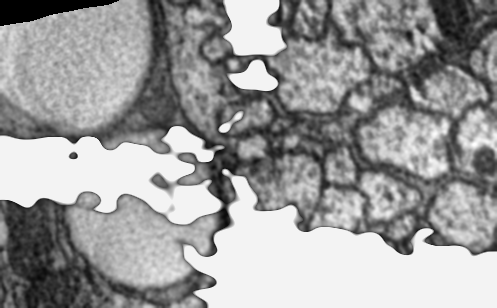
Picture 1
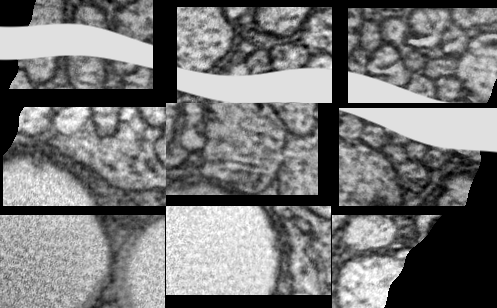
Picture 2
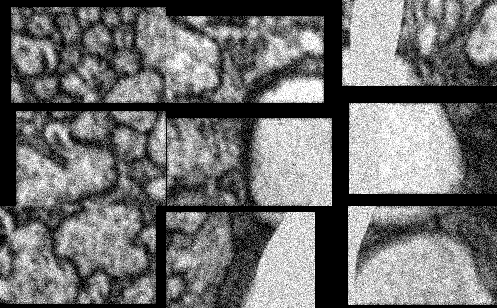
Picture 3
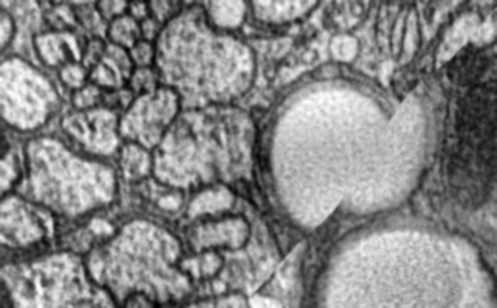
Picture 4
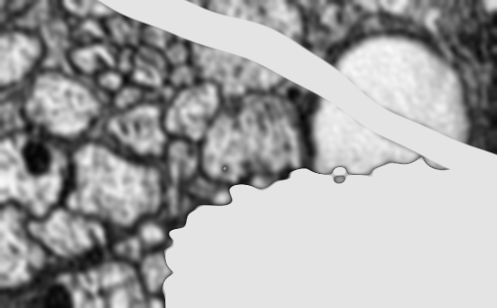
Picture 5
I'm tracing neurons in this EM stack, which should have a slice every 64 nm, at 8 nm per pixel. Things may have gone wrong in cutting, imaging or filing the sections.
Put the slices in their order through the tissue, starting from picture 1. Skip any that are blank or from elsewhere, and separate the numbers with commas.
1, 5, 4, 2, 3

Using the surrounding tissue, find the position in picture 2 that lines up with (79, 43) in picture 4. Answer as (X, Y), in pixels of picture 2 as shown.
(424, 48)

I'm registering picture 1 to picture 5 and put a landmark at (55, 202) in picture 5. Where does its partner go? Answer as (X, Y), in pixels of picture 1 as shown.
(461, 121)

